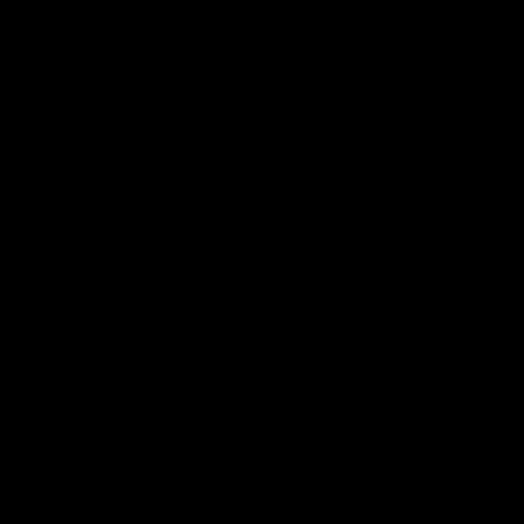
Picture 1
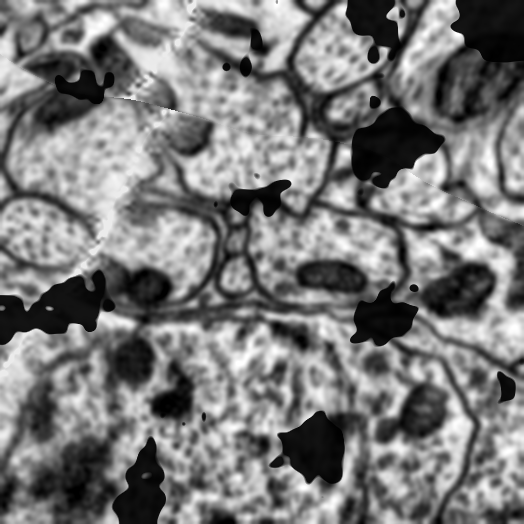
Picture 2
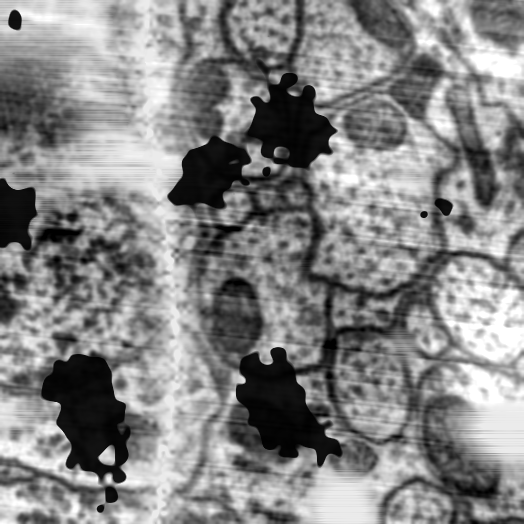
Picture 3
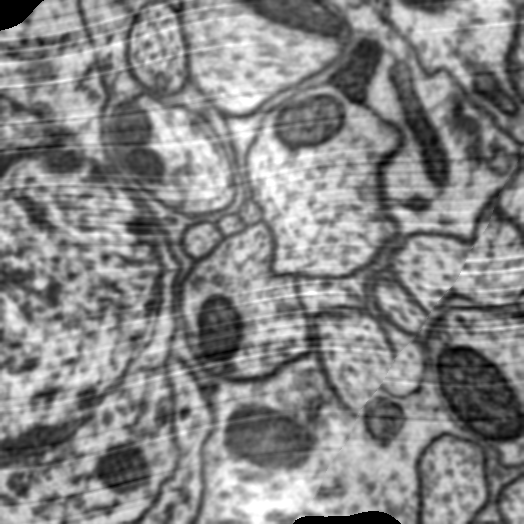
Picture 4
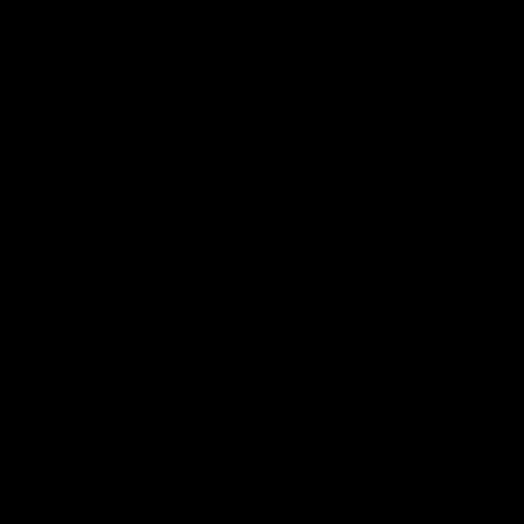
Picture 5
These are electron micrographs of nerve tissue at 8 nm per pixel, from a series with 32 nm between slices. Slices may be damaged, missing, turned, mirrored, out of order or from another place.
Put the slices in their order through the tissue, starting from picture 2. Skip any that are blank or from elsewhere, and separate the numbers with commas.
2, 4, 3

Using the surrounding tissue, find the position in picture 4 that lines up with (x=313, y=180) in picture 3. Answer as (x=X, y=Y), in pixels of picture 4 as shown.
(x=260, y=197)

